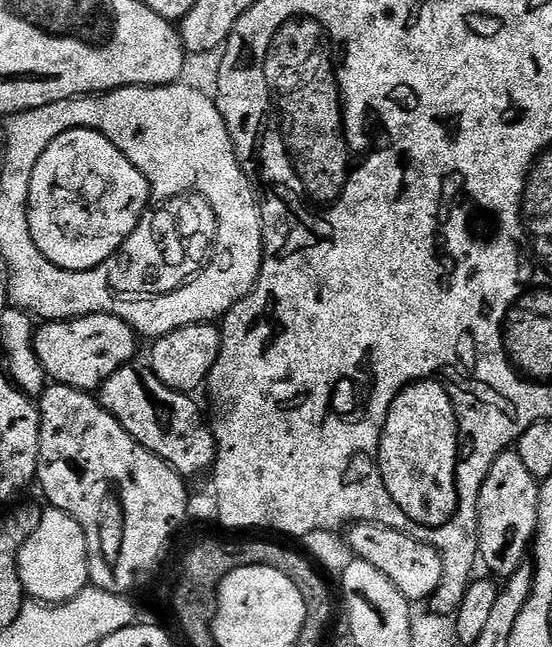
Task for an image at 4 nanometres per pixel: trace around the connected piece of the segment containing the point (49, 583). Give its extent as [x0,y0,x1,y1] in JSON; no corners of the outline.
[18,510,89,604]

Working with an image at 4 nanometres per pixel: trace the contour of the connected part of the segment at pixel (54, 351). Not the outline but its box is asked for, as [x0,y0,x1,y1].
[35,312,137,390]

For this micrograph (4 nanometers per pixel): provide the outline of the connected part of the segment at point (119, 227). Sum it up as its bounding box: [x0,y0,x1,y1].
[32,128,151,272]

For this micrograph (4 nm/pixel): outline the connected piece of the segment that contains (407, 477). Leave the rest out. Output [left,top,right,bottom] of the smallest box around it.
[376,378,459,528]

